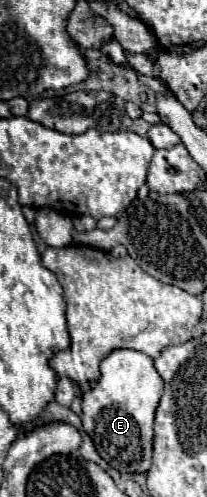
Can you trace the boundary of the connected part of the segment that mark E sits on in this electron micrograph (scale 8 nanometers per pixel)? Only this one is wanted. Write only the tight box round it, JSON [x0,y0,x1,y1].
[82,350,164,474]

